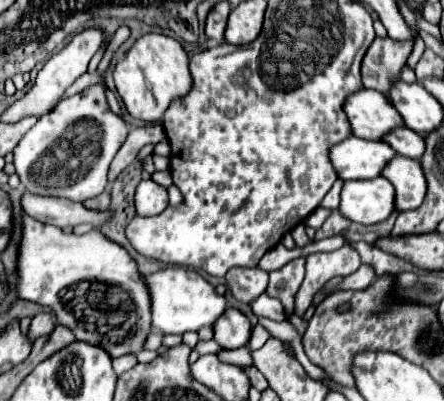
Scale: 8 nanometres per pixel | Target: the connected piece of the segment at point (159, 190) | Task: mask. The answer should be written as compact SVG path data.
M141 181L135 191L135 209L137 215L147 217L147 215L157 215L169 205L167 201L167 189L157 185L155 181Z

